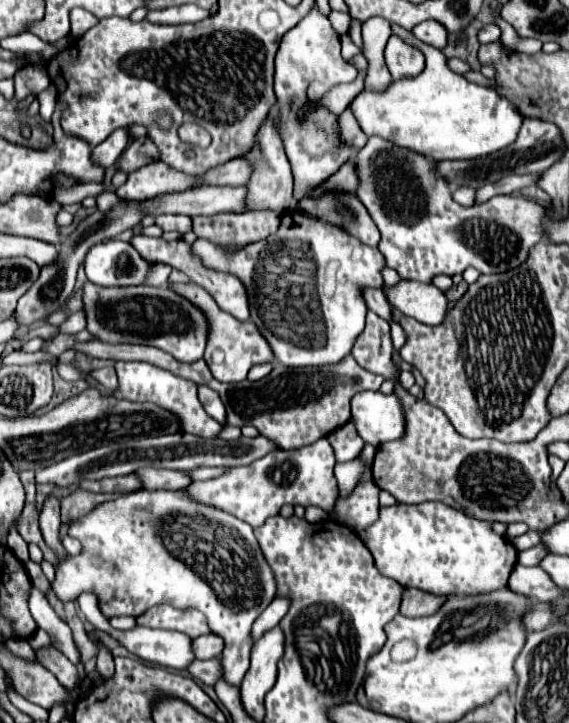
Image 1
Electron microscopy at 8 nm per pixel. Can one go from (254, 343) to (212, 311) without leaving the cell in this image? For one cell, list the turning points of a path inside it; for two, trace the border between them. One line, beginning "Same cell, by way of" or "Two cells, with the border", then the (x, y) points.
Same cell, by way of (232, 332)

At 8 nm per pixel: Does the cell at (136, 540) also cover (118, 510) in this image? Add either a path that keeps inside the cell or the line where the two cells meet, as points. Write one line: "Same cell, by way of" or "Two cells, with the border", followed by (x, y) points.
Same cell, by way of (134, 540)

